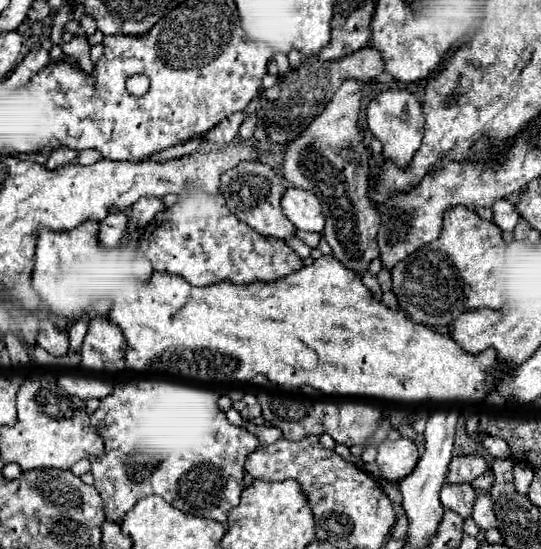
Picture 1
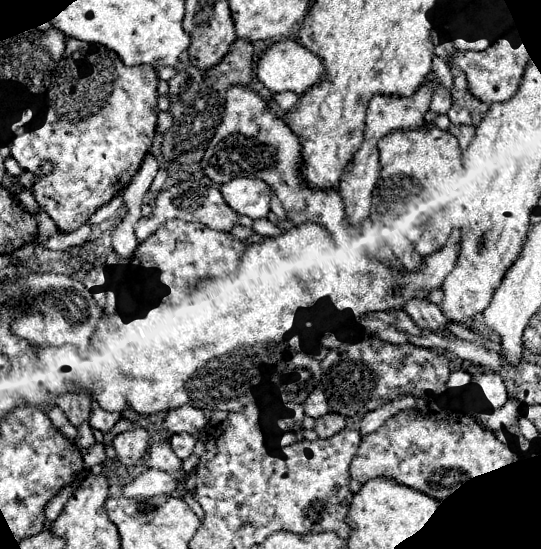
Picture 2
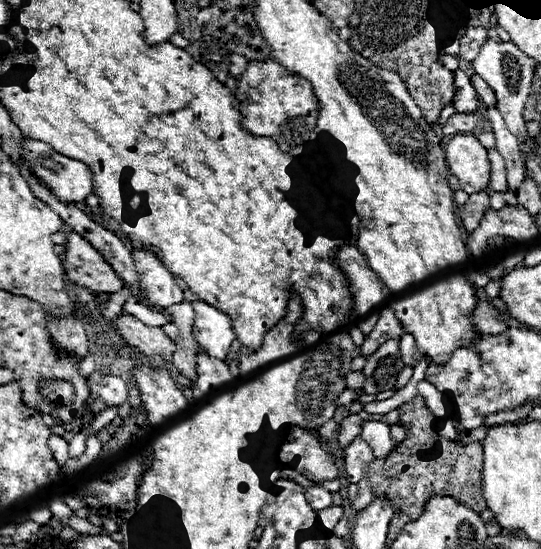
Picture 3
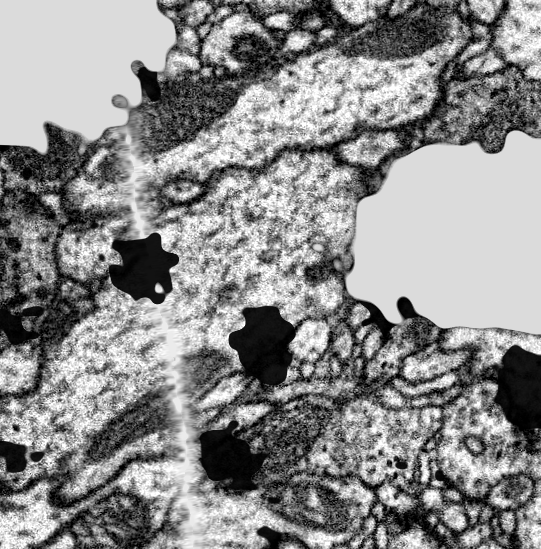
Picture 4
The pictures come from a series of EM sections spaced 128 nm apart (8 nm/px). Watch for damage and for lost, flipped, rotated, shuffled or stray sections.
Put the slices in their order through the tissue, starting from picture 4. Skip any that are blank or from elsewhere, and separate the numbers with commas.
4, 3, 2, 1

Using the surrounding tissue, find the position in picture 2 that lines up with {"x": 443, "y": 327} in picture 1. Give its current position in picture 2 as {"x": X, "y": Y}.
{"x": 445, "y": 215}

